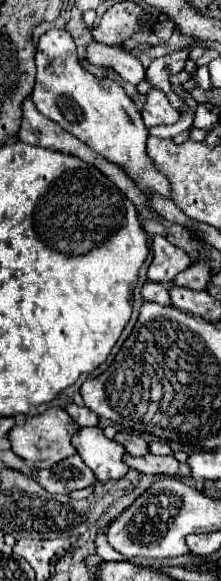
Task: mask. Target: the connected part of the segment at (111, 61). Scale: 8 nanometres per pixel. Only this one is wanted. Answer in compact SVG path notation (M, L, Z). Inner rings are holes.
M90 42L86 48L86 60L92 66L106 66L116 70L126 82L130 84L140 84L146 78L146 70L138 62L138 58L130 56L124 46L106 46L100 42Z

